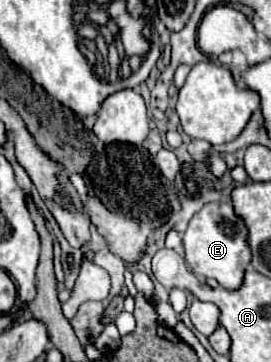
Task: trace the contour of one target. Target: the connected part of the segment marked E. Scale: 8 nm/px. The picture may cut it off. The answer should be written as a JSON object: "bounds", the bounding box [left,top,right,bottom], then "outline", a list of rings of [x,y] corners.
{"bounds":[183,203,251,291],"outline":[[[207,203],[199,213],[195,213],[187,225],[187,231],[183,233],[183,249],[185,249],[185,261],[193,269],[197,277],[211,277],[215,279],[223,289],[235,291],[243,285],[243,275],[247,265],[251,263],[251,247],[247,237],[247,225],[245,221],[235,213],[233,205],[229,203]]]}

